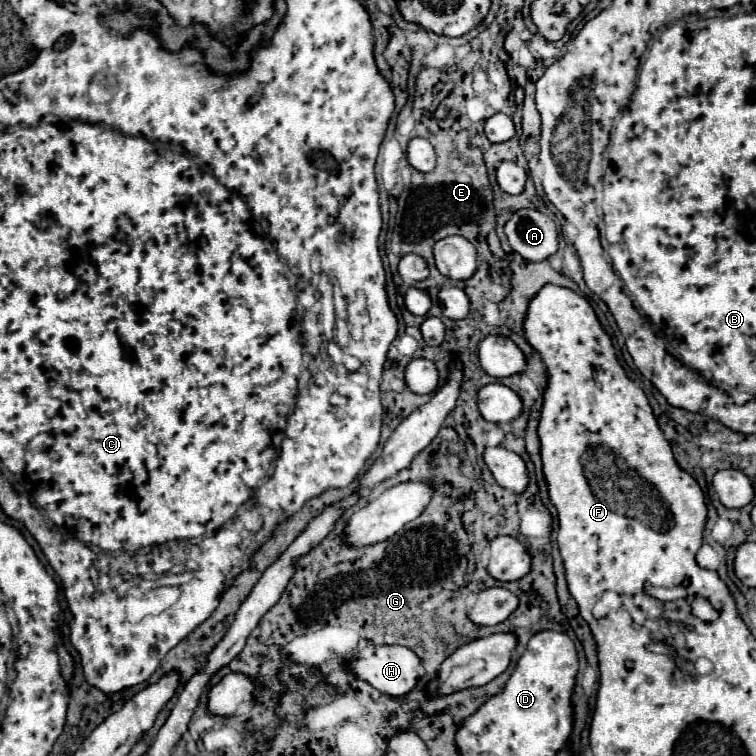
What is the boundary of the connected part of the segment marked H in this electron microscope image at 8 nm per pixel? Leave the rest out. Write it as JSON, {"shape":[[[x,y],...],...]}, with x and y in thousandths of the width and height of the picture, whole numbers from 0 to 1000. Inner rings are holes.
{"shape":[[[501,853],[491,869],[467,869],[454,880],[472,898],[491,903],[496,911],[517,922],[541,917],[557,888],[554,869],[530,853]]]}

